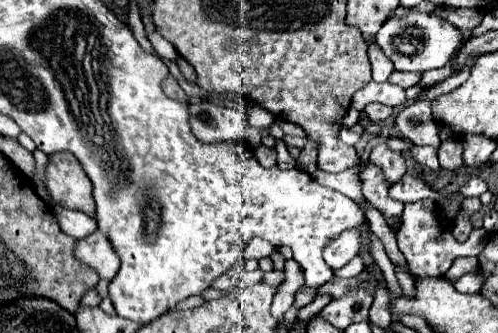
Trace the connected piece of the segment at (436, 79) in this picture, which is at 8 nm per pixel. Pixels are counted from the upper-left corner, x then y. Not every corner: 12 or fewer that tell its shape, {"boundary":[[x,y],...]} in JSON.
{"boundary":[[450,63],[438,71],[422,73],[420,85],[440,83],[450,77]]}

